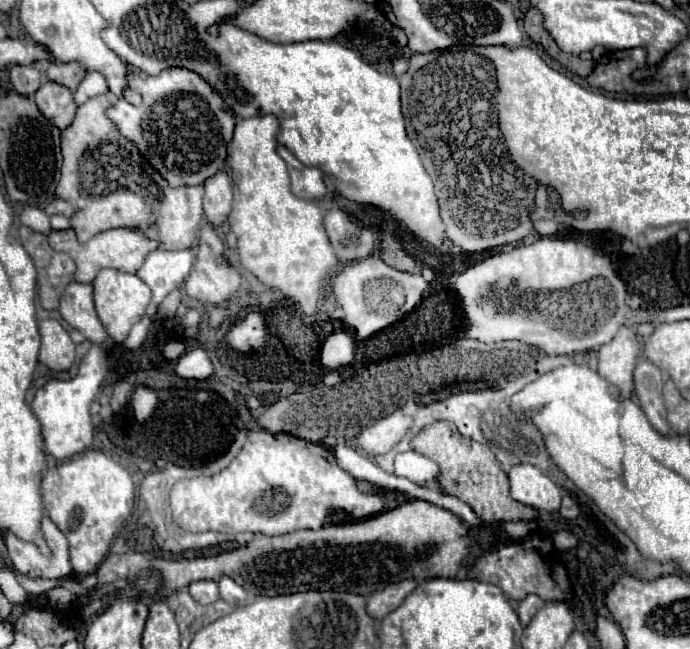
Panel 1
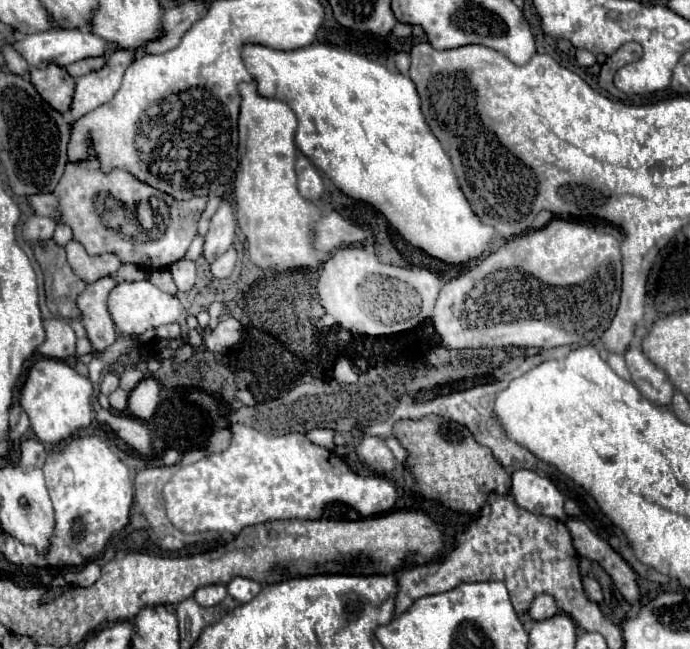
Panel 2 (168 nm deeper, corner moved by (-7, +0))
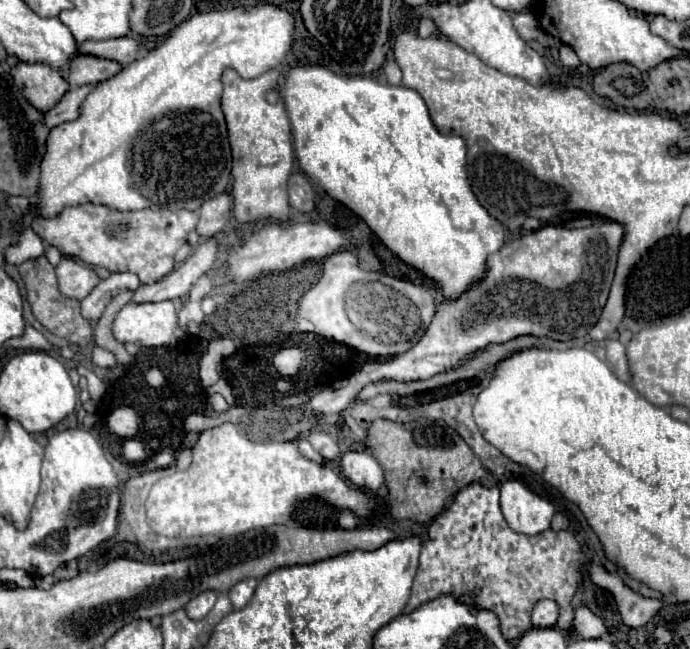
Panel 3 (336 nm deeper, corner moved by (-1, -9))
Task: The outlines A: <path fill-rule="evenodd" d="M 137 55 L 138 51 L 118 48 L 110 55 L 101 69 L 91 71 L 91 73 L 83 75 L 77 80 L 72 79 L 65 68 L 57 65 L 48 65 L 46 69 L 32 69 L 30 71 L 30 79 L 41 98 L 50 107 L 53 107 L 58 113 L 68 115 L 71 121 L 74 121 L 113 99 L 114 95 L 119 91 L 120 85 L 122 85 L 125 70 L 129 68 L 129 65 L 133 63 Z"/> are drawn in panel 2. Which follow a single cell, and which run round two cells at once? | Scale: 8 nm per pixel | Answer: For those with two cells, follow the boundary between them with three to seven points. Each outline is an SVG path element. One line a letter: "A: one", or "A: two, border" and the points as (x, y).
A: two, border (76, 80), (71, 98), (68, 115)

